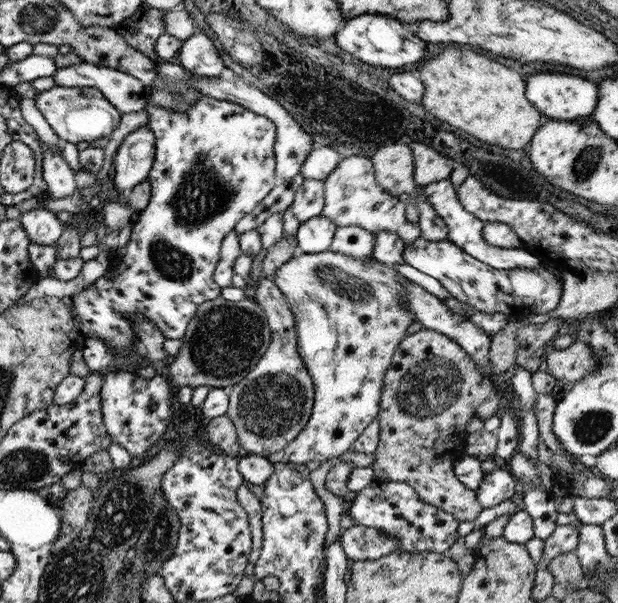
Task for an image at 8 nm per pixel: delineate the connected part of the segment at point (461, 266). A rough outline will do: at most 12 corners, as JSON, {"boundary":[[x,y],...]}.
{"boundary":[[417,236],[409,266],[455,300],[509,319],[547,314],[562,280],[497,270],[447,239]]}

